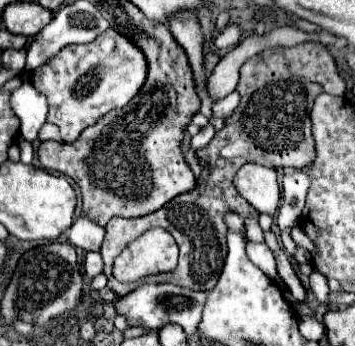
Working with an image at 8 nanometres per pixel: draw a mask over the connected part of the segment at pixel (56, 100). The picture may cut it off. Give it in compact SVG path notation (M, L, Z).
M115 29L101 33L85 45L63 47L49 63L31 71L29 79L37 91L49 101L47 121L61 129L61 139L71 143L79 133L93 125L111 109L125 107L147 79L149 63L143 51Z

